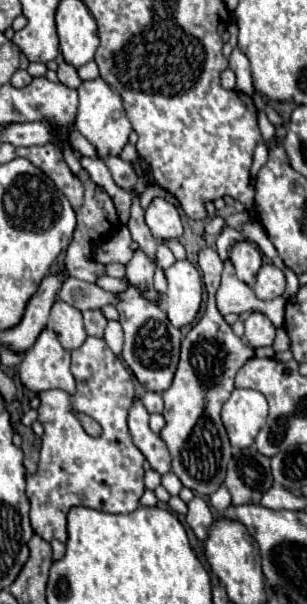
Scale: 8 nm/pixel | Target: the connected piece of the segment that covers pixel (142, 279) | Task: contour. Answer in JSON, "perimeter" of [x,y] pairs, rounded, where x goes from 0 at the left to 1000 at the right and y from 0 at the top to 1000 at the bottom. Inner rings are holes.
{"perimeter":[[[450,411],[430,421],[430,430],[410,437],[410,460],[423,464],[423,470],[443,470],[456,480],[469,480],[469,490],[489,493],[495,500],[521,500],[528,493],[502,483],[495,477],[495,457],[502,457],[502,434]]]}

